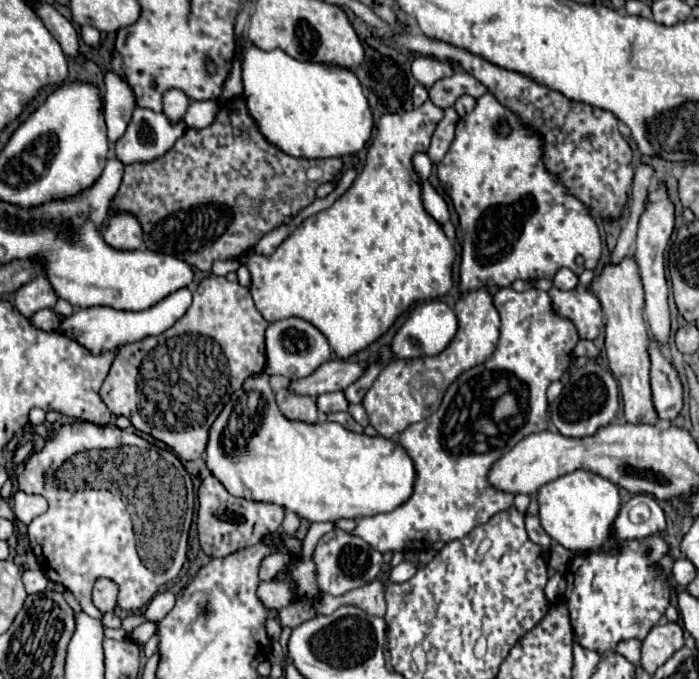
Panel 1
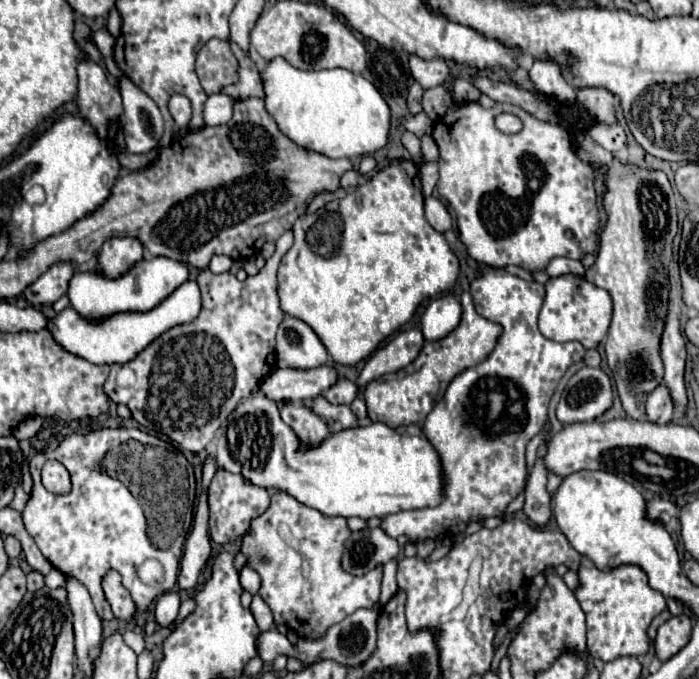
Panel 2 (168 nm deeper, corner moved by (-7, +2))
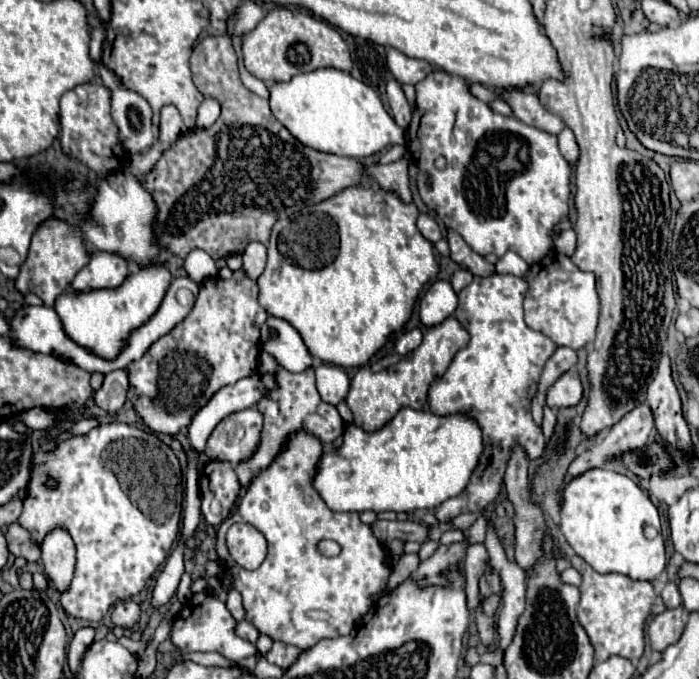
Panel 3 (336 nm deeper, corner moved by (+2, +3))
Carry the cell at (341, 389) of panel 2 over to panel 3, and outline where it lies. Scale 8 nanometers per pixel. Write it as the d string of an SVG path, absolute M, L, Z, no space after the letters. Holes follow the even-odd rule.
M322 363L322 365L314 367L314 373L316 373L316 387L318 387L322 401L326 401L330 405L338 405L348 395L350 379L344 373L344 369Z

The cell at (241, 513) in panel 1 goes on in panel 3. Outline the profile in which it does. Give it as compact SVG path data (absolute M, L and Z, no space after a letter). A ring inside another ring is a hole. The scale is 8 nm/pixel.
M208 461L200 471L200 491L204 497L202 513L210 525L218 525L226 519L238 499L240 483L230 463Z

